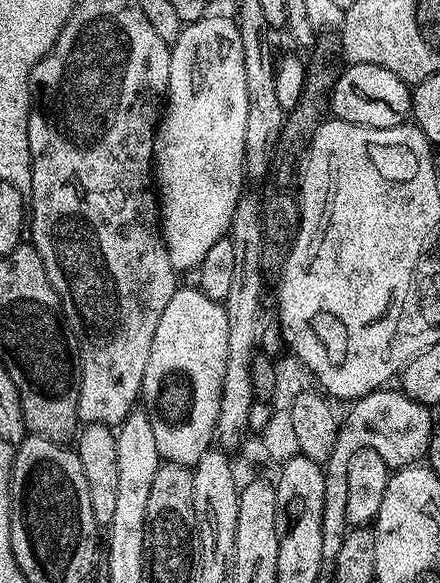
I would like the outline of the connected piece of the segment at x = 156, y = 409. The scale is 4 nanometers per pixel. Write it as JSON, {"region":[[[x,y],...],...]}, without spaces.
{"region":[[[178,287],[171,295],[171,303],[163,307],[159,327],[155,327],[155,339],[151,339],[151,355],[147,355],[147,371],[143,371],[141,384],[140,400],[145,414],[151,419],[155,447],[162,462],[192,467],[214,444],[223,371],[227,371],[227,311],[224,304],[210,299],[199,287]]]}

